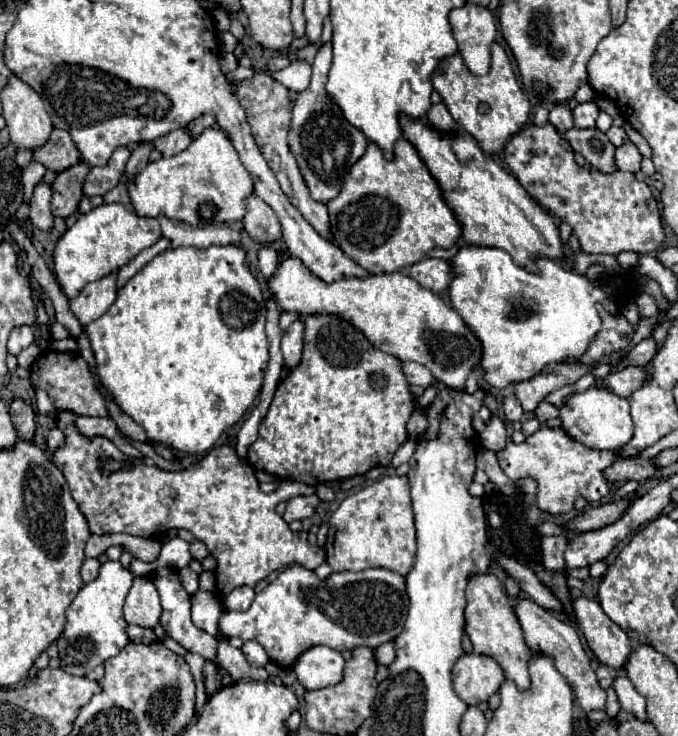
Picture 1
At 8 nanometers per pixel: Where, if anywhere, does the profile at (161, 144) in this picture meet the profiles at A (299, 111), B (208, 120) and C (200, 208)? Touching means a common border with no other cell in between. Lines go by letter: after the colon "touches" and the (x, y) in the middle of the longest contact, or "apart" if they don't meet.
A: apart
B: touches (189, 132)
C: touches (179, 151)

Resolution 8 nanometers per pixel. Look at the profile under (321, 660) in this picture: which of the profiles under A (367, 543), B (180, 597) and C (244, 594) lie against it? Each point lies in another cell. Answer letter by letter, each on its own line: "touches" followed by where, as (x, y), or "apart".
A: apart
B: apart
C: apart

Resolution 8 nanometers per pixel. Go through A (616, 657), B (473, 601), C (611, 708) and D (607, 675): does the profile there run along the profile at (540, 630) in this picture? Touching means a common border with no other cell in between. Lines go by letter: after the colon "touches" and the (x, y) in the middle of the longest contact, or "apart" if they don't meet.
A: touches (576, 628)
B: touches (521, 629)
C: touches (605, 700)
D: touches (598, 682)

